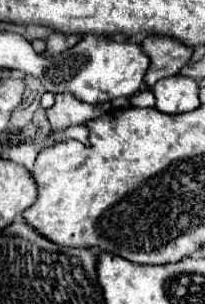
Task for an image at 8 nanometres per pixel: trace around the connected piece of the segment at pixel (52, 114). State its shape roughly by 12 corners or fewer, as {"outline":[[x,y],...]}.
{"outline":[[57,93],[47,111],[53,129],[99,117],[107,105],[81,103],[73,93]]}

